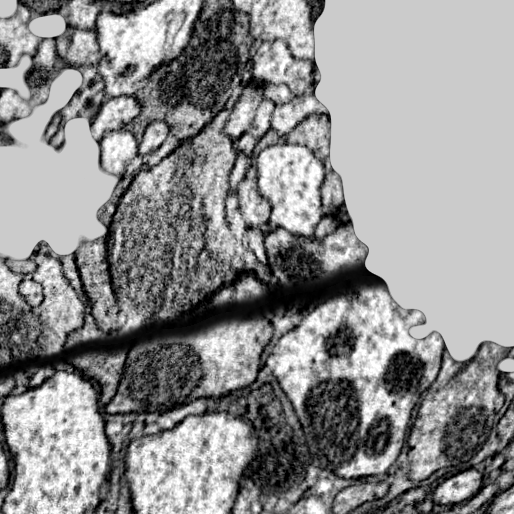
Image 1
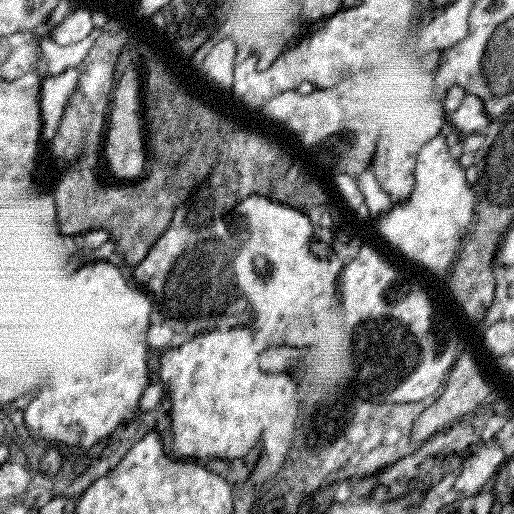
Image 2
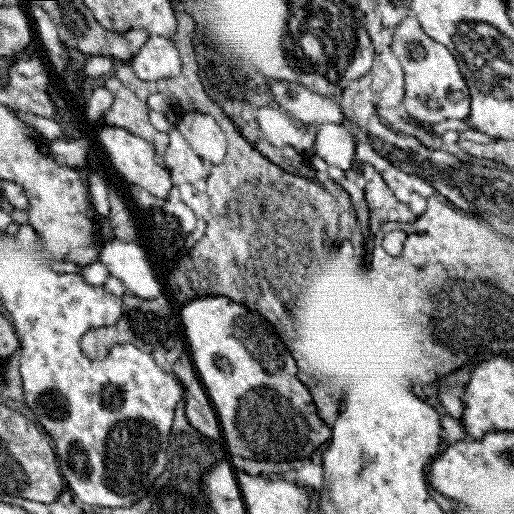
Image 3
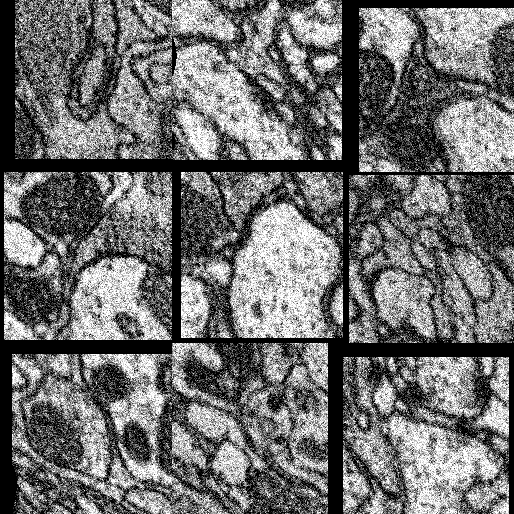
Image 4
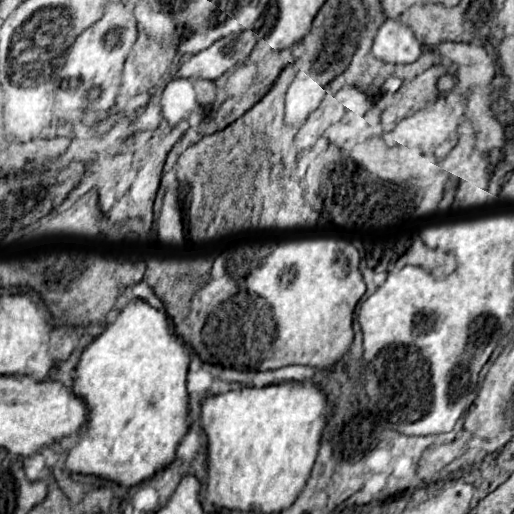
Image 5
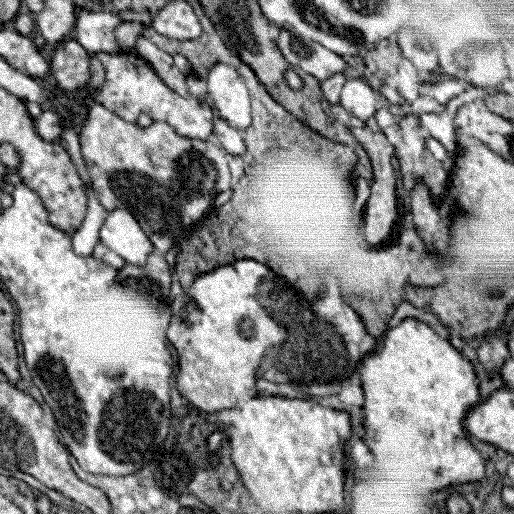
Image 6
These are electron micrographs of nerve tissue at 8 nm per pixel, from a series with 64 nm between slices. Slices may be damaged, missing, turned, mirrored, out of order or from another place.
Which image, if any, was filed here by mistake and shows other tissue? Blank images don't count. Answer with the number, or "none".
none

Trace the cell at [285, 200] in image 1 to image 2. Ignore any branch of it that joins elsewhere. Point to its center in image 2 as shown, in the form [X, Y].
[367, 37]

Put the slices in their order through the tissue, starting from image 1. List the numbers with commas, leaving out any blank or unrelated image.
1, 4, 3, 5, 6, 2

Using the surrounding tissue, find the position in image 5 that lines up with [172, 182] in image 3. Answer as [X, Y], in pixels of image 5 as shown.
[335, 137]

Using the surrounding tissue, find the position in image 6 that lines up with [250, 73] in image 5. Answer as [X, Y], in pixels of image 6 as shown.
[284, 74]

